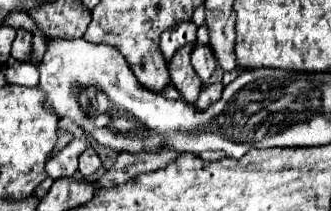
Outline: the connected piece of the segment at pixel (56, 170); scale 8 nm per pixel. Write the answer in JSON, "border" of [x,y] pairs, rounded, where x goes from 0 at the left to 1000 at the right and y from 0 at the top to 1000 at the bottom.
{"border":[[[221,659],[190,716],[178,716],[142,763],[142,829],[154,848],[221,839],[221,820],[233,810],[233,754],[257,706],[263,706],[257,659]]]}

